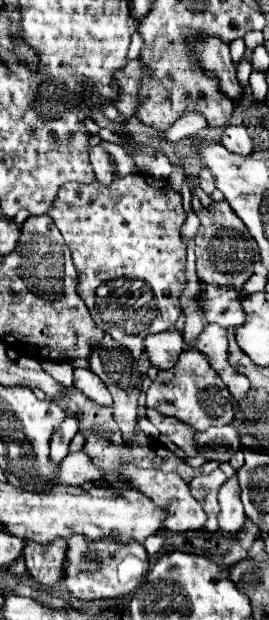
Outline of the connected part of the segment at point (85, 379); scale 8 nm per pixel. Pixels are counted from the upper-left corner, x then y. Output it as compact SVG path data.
M75 368L73 370L73 386L81 390L87 398L95 400L99 406L109 406L111 404L111 394L107 386L101 382L97 374L93 374L87 368Z

